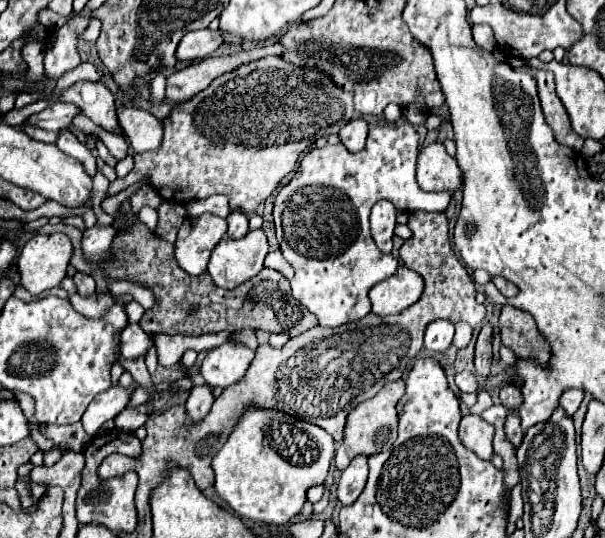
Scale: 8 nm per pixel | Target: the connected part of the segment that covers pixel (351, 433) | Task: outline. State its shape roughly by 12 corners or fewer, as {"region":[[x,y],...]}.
{"region":[[403,380],[355,406],[337,444],[345,470],[397,438]]}

